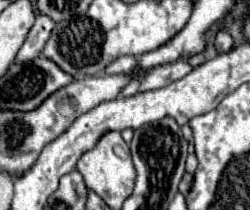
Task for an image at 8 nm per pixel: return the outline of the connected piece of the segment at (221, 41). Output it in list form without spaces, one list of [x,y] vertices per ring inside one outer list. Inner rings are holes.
[[[219,31],[217,37],[215,37],[215,41],[213,41],[213,45],[215,45],[217,53],[225,53],[225,51],[231,51],[231,47],[233,47],[233,39],[231,39],[229,33]]]

